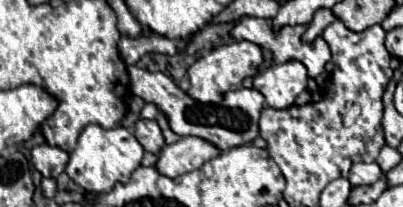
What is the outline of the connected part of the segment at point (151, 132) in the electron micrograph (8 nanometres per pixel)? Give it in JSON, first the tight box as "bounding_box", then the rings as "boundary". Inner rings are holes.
{"bounding_box":[135,119,165,153],"boundary":[[[137,119],[135,123],[135,137],[149,153],[159,153],[165,145],[165,139],[161,135],[161,129],[155,119]]]}

